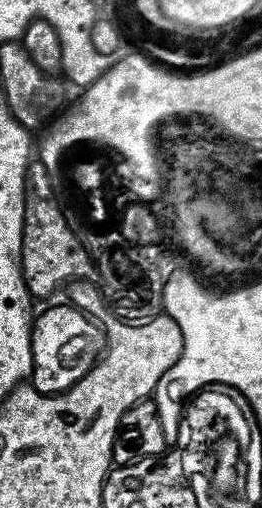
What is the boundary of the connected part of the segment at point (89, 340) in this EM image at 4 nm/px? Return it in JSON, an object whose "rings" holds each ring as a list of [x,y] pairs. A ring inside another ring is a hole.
{"rings":[[[69,302],[55,304],[36,315],[31,344],[33,371],[30,383],[40,394],[50,396],[69,390],[84,379],[109,347],[104,327]]]}

